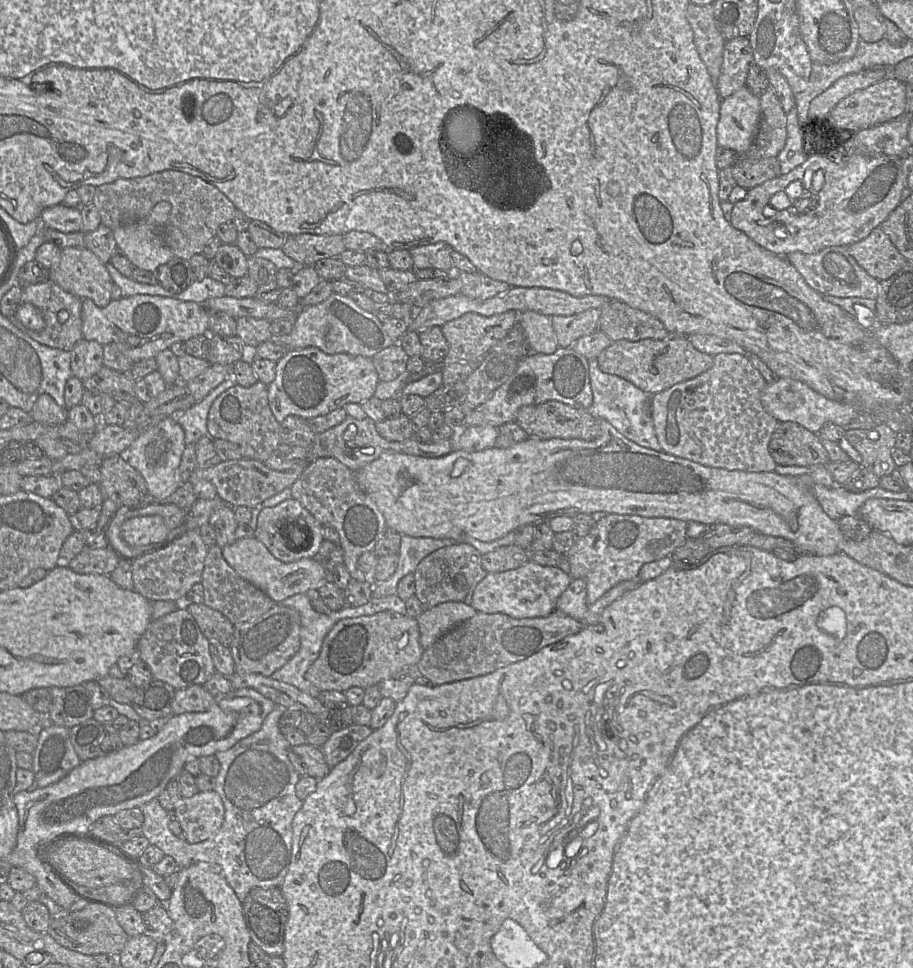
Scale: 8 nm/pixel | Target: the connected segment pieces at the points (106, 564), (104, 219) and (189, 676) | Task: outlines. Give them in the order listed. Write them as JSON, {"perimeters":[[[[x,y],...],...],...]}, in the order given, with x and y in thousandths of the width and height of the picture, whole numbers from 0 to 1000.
{"perimeters":[[[[94,564],[78,579],[76,587],[87,593],[119,594],[131,577],[131,573],[119,564],[110,567]]],[[[194,176],[133,184],[113,190],[105,193],[101,210],[110,221],[112,232],[124,239],[158,226],[172,210],[179,208],[185,209],[188,217],[176,240],[176,247],[192,265],[206,270],[210,264],[222,260],[227,251],[238,243],[241,232],[254,229],[260,217],[252,206],[233,190]]],[[[200,628],[166,640],[154,657],[150,670],[153,681],[163,688],[168,701],[181,705],[194,713],[222,708],[237,694],[229,665],[210,634]]]]}

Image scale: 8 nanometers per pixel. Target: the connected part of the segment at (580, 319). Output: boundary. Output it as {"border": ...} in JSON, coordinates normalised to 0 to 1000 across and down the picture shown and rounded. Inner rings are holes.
{"border":[[[645,319],[625,326],[604,327],[611,360],[623,360],[635,348],[651,344],[656,338],[657,319]]]}

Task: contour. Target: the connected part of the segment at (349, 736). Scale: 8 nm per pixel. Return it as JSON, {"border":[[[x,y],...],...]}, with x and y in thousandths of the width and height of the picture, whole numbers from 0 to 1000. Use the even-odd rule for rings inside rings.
{"border":[[[388,747],[364,755],[358,765],[352,772],[348,772],[352,774],[361,795],[379,784],[407,755],[409,753],[405,750]]]}

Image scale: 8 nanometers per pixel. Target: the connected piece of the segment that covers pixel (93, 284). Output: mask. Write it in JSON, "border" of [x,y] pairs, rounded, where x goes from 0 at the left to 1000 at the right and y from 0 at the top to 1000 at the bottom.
{"border":[[[95,256],[67,257],[64,274],[54,279],[54,289],[88,309],[100,309],[107,317],[123,311],[125,290],[115,273]]]}

